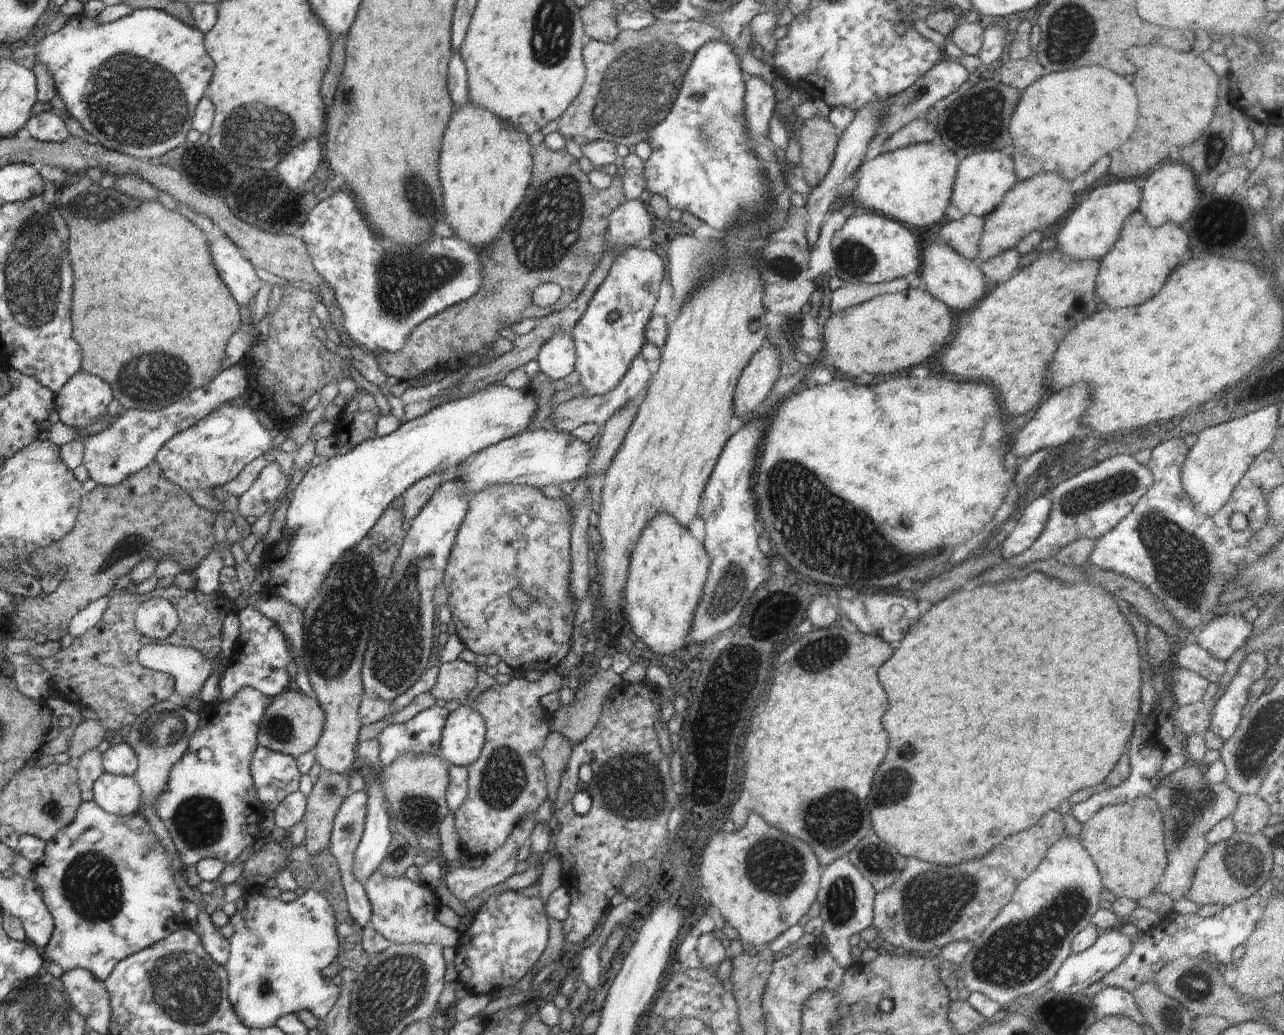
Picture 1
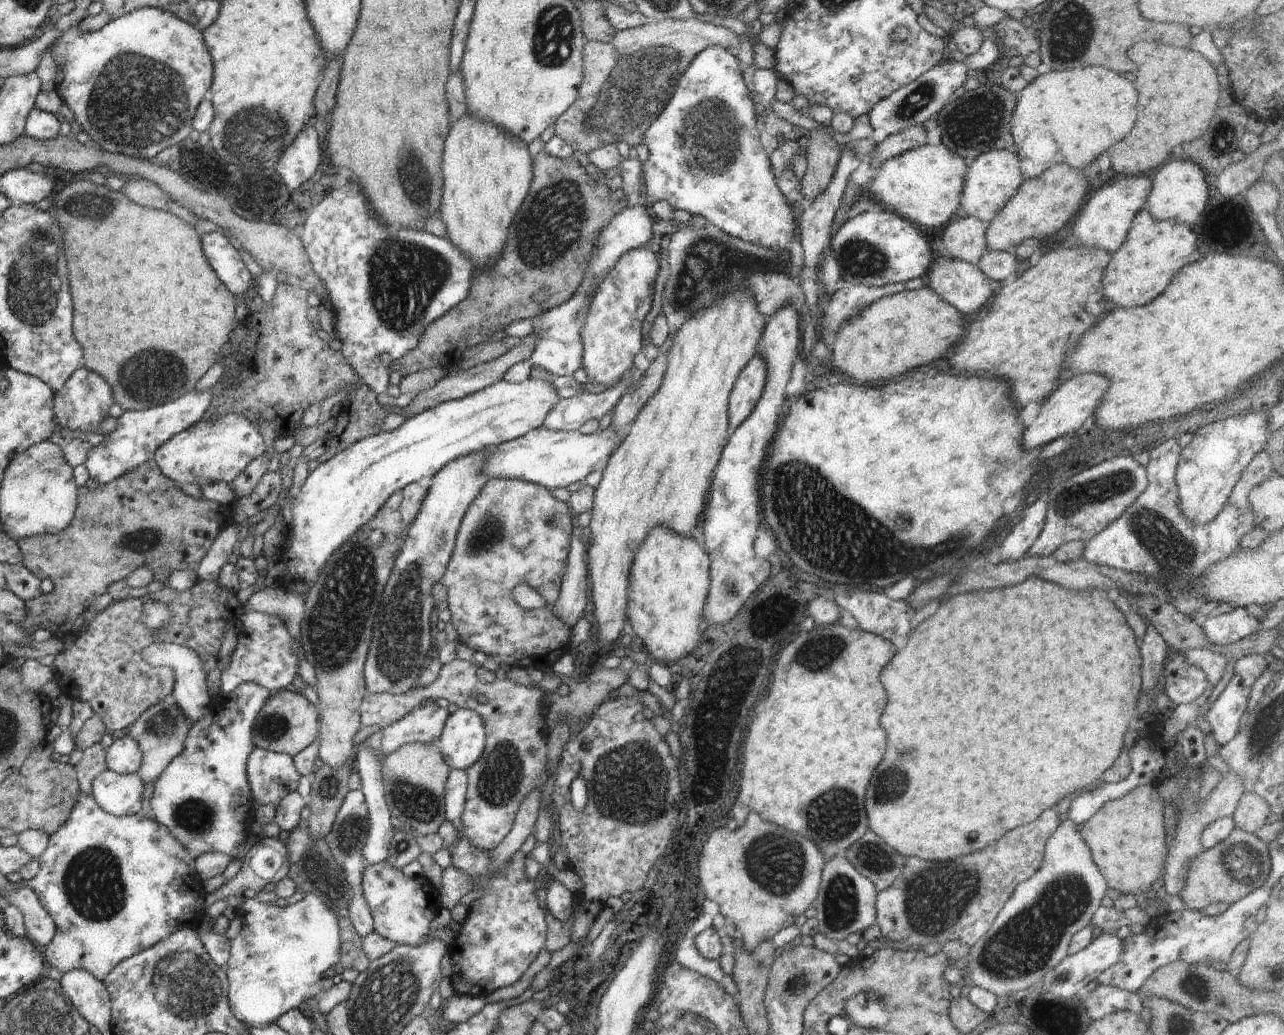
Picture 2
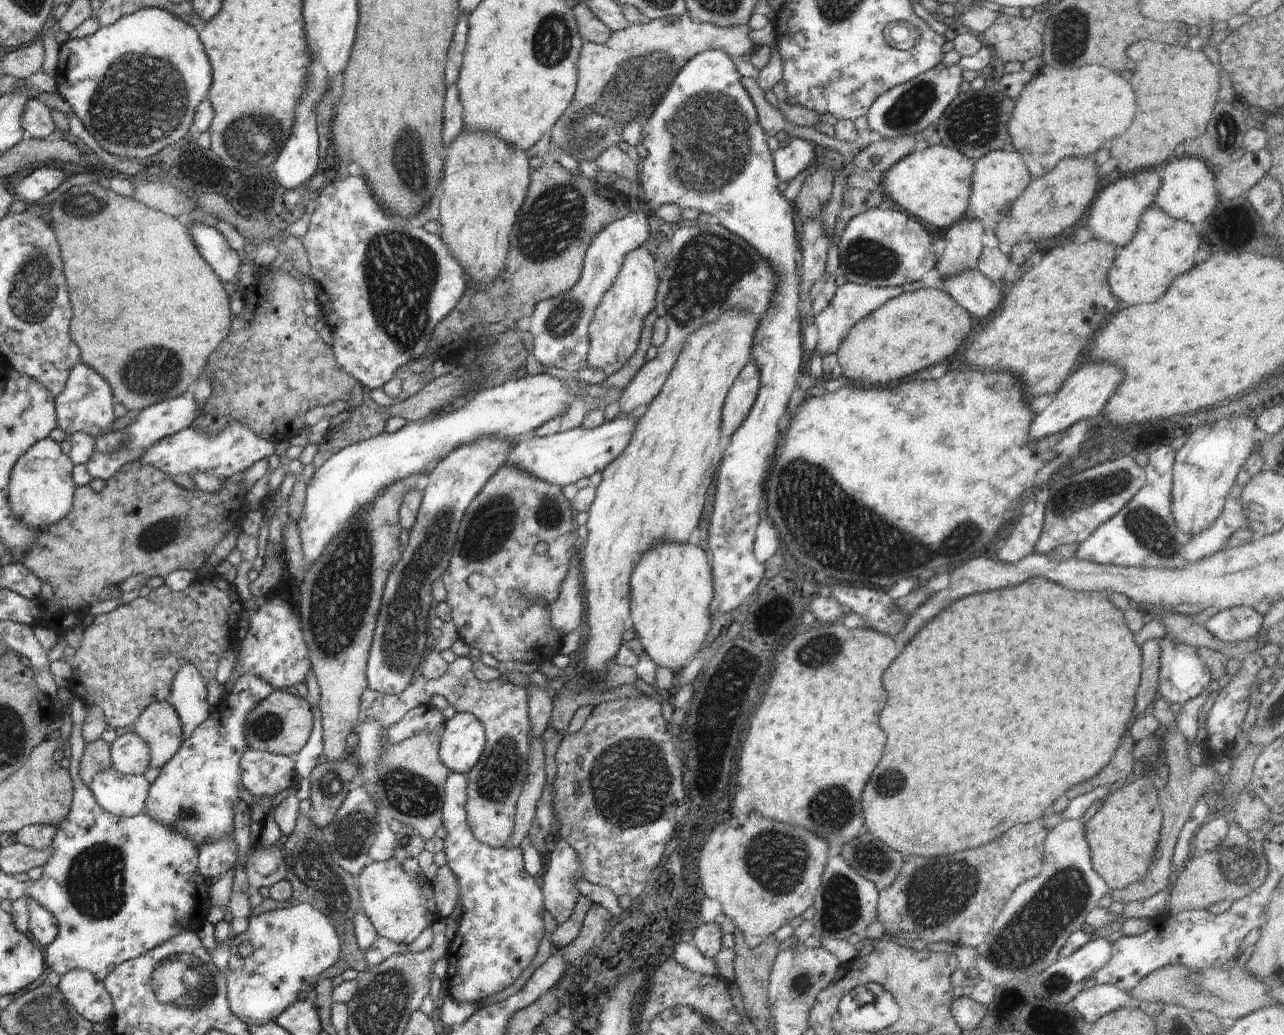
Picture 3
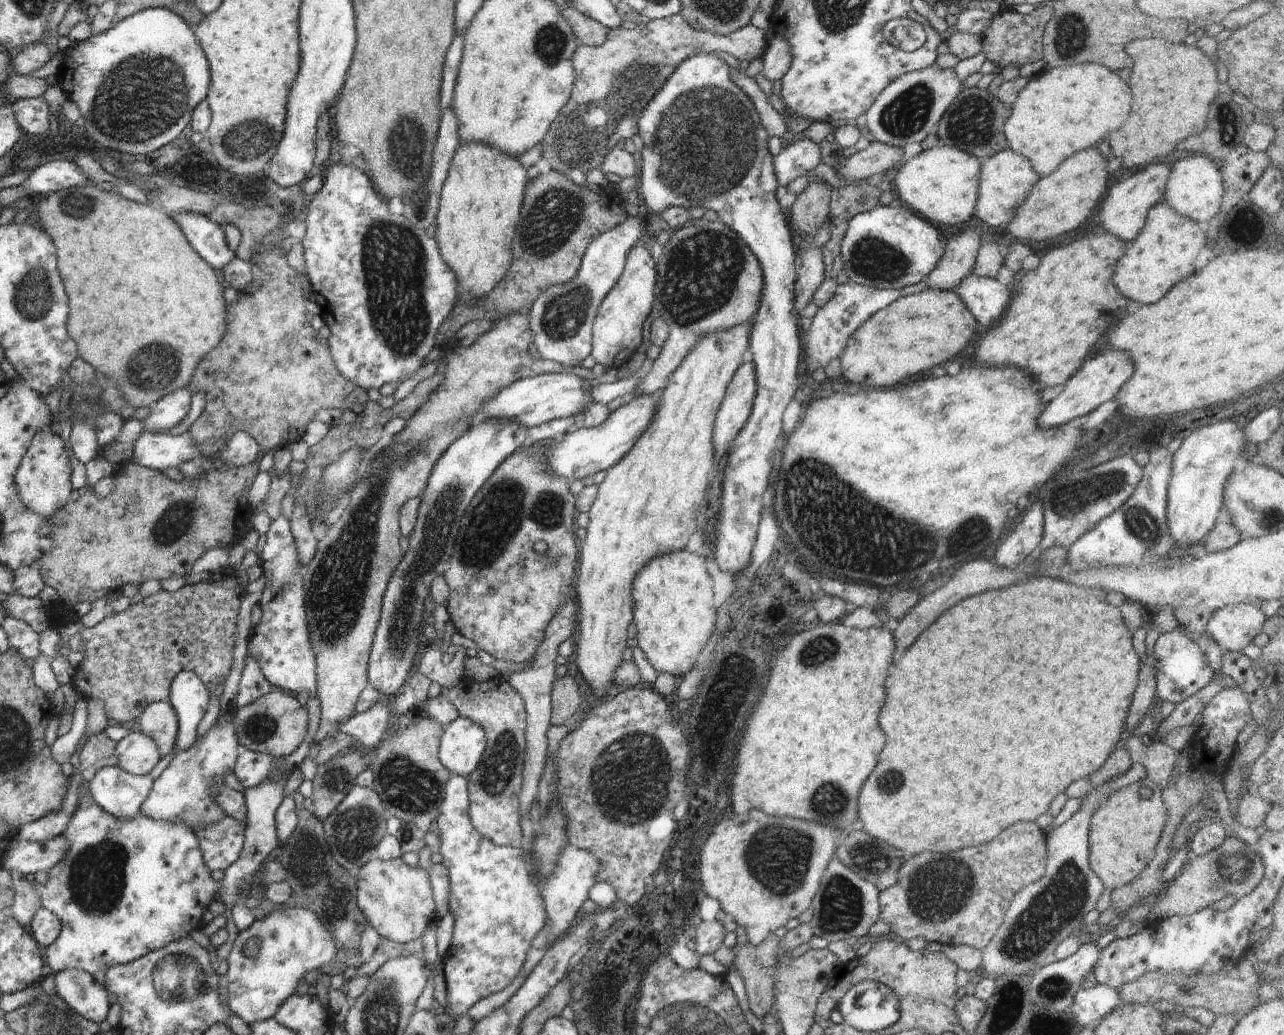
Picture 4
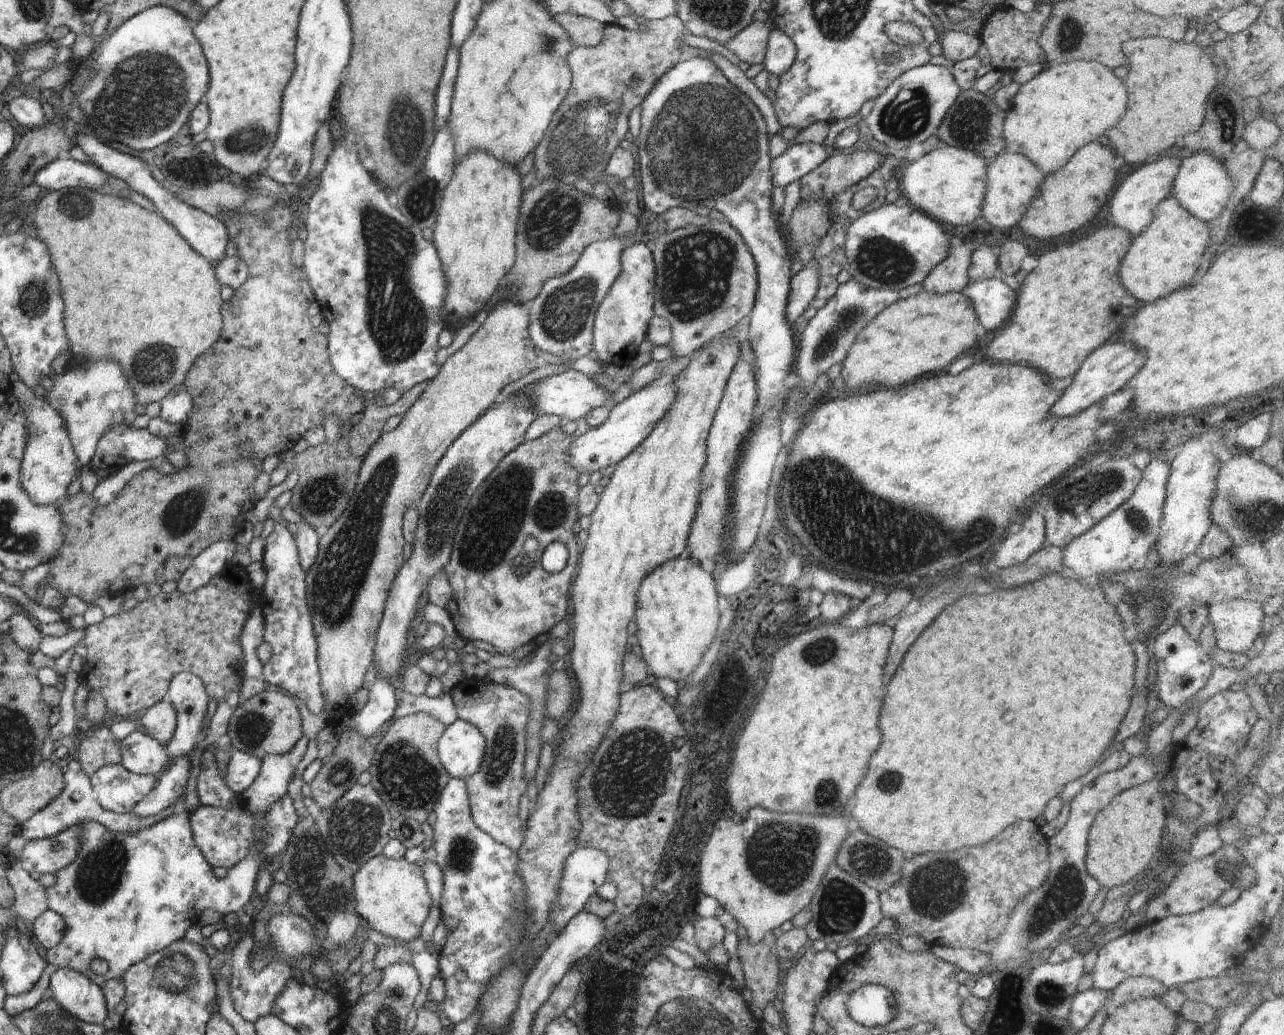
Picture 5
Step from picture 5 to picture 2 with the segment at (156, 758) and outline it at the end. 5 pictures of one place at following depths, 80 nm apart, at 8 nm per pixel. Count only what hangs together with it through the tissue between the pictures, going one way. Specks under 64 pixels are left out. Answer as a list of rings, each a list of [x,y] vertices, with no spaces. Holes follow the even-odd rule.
[[[128,734],[116,739],[105,751],[107,768],[121,775],[137,773],[142,766],[142,751]]]

